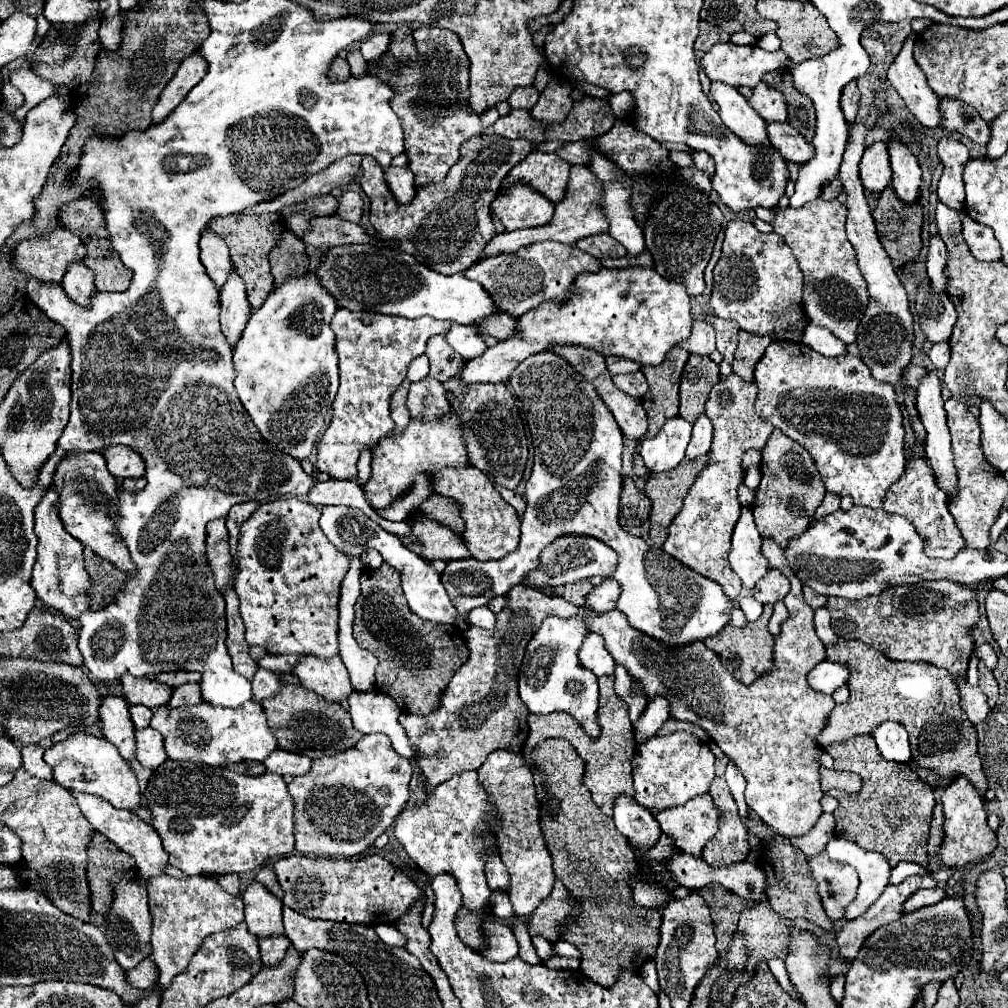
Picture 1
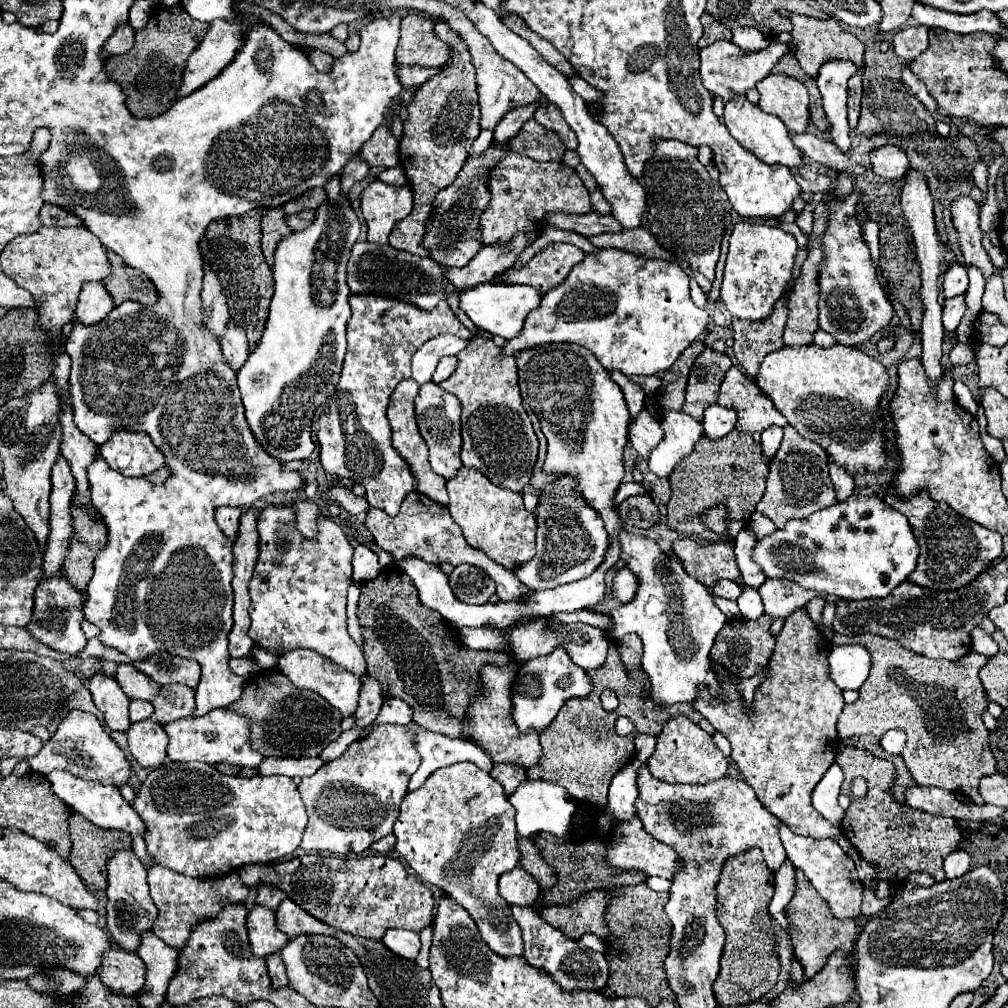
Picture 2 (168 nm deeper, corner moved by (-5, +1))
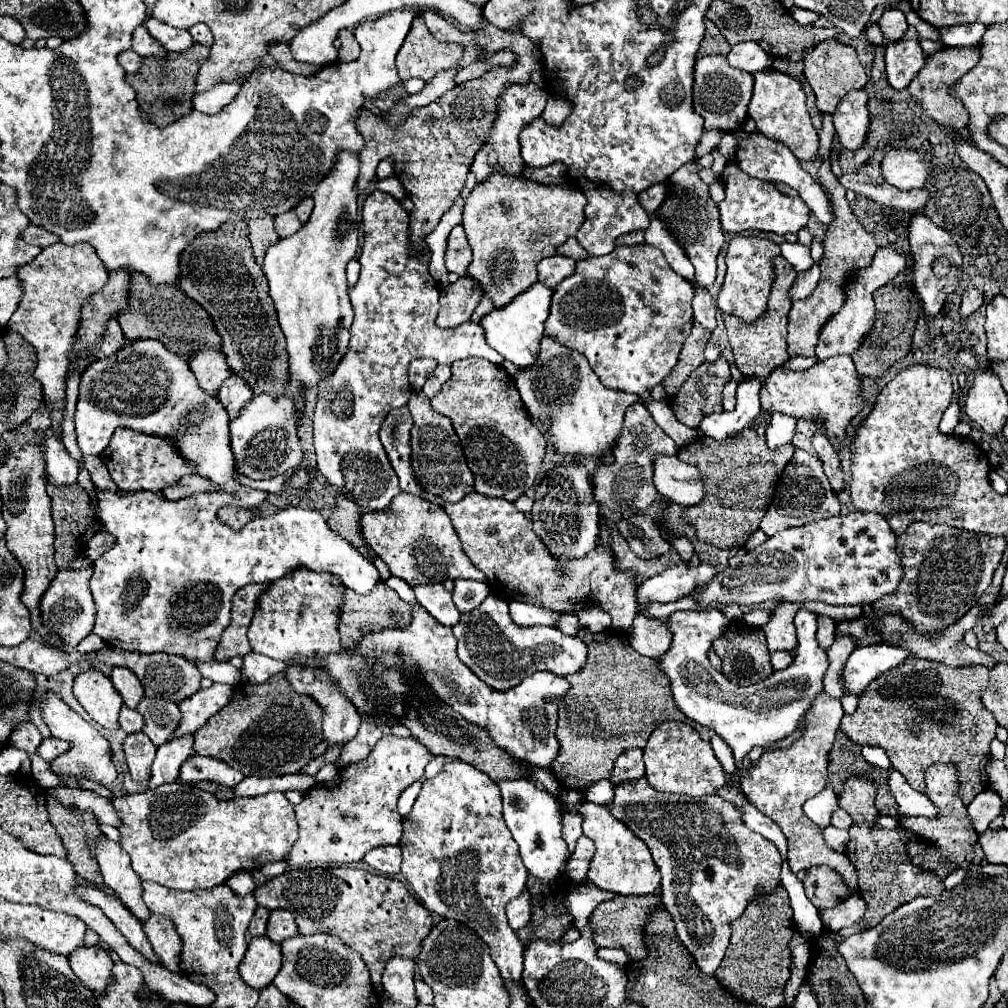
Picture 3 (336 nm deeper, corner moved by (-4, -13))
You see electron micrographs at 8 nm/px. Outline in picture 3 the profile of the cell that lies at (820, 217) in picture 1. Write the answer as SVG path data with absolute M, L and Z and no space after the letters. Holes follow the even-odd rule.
M879 248L873 256L873 262L861 270L855 270L845 286L845 304L843 308L833 314L825 326L821 328L819 334L819 342L817 342L817 358L825 360L829 356L837 356L837 354L847 354L853 356L861 346L863 346L863 338L867 334L871 334L873 324L875 324L875 300L873 300L873 292L883 286L885 282L889 282L891 278L897 276L897 272L901 272L905 268L905 258L901 254L897 254L893 248Z

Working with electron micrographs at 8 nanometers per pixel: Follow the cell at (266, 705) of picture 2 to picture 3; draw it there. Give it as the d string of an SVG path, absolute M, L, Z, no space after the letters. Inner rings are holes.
M283 672L263 686L239 682L231 702L195 732L193 754L213 756L241 770L245 776L281 776L301 772L313 760L313 748L321 742L321 710L307 696L289 690Z

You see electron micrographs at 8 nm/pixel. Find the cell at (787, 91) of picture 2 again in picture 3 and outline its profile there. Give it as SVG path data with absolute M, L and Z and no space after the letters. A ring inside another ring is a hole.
M773 68L755 72L753 76L755 76L755 88L753 88L753 98L749 102L749 116L755 120L757 130L767 138L779 140L785 146L789 146L799 160L815 160L819 138L817 138L817 130L811 124L811 116L805 106L805 92L801 84L795 78L777 72Z

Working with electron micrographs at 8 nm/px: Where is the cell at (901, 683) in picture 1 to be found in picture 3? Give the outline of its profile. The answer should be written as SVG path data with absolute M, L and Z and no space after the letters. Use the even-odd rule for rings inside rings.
M909 656L899 666L883 672L871 686L865 690L863 698L859 698L857 712L851 716L843 716L841 730L843 734L853 740L855 744L863 746L881 746L897 772L905 776L909 786L917 792L925 790L925 772L933 764L953 764L957 768L959 788L957 796L965 806L971 804L971 800L987 788L987 774L985 764L991 758L989 756L989 744L995 738L997 720L985 710L981 702L981 694L989 684L989 668L985 666L967 666L967 668L947 668L939 662L921 660L915 656Z

